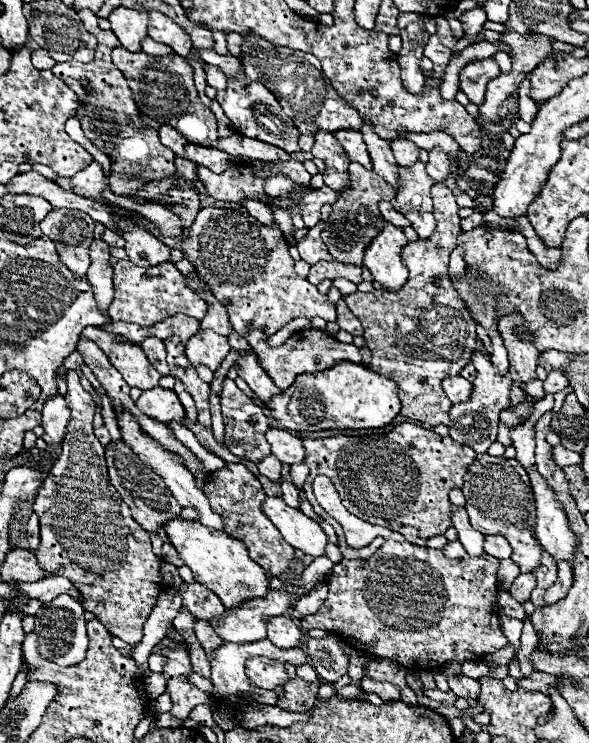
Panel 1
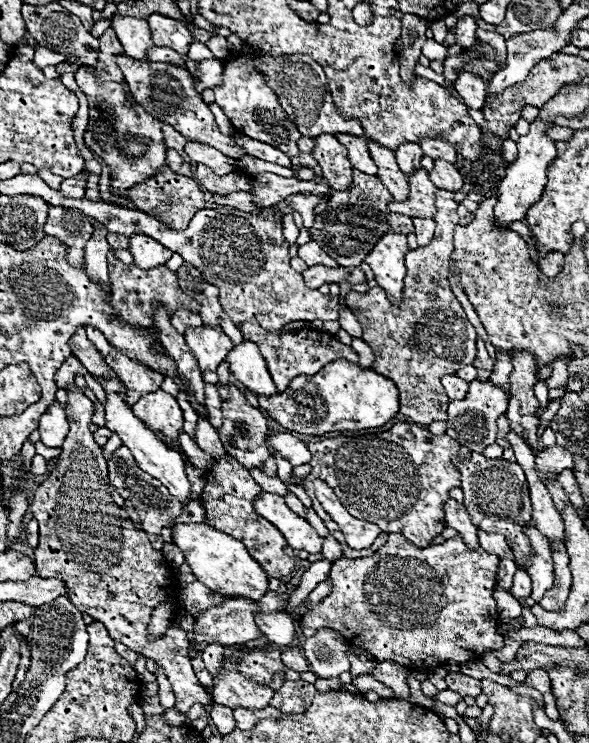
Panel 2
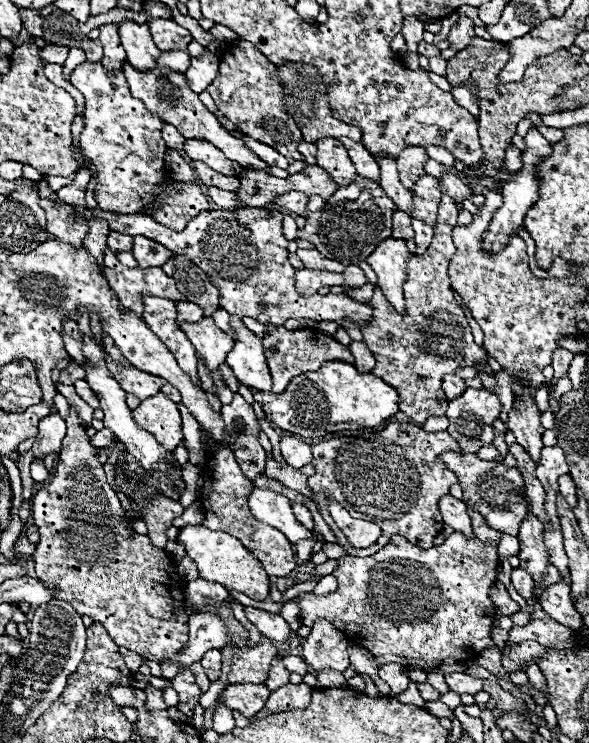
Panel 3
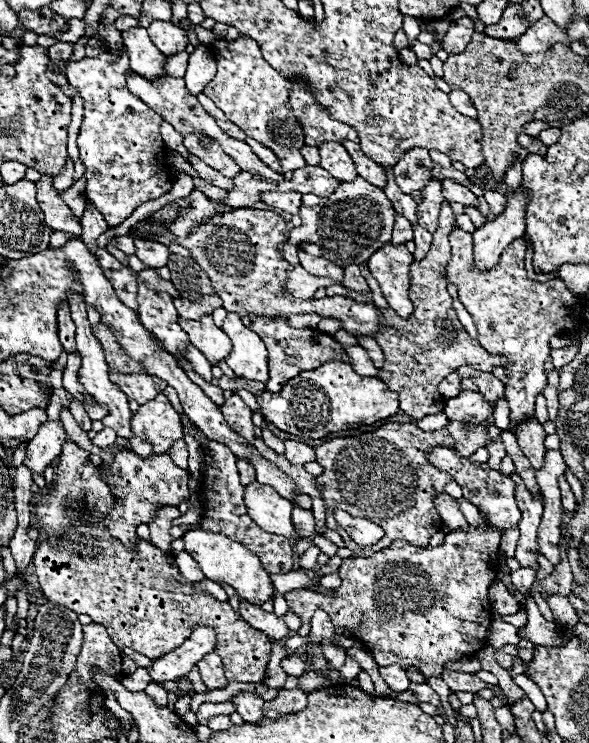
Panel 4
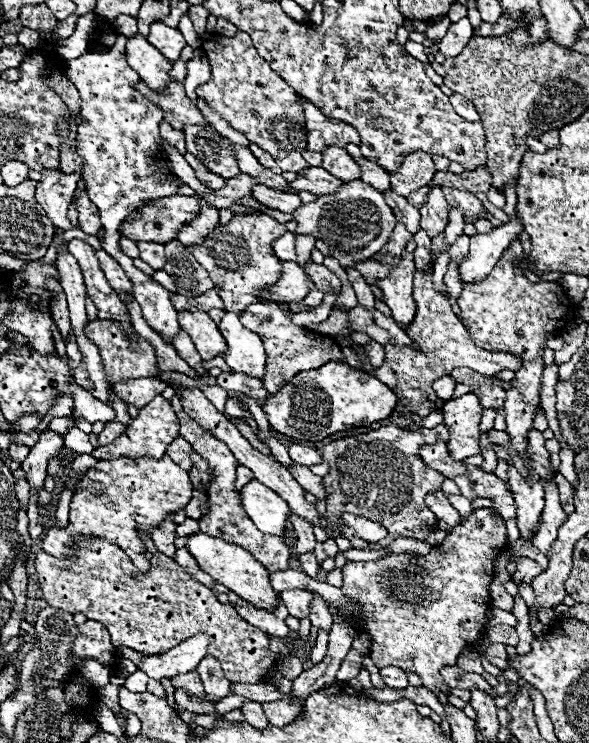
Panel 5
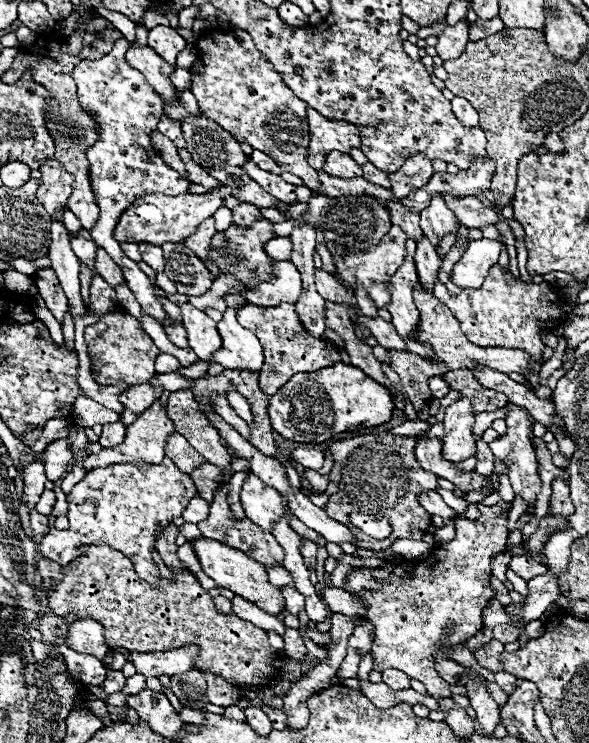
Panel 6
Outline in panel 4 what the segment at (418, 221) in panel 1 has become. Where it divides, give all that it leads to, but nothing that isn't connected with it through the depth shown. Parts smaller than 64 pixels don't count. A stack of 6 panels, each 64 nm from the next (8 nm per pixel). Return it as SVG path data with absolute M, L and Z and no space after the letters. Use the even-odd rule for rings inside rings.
M414 224L414 242L416 242L416 252L414 252L414 260L422 260L430 248L432 242L432 234L422 228L420 224Z

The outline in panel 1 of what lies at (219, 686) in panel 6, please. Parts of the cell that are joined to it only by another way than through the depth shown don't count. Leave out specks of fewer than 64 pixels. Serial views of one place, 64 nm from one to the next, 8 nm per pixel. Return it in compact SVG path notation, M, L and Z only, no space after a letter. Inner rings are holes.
M194 618L194 632L196 632L196 638L200 640L200 644L204 646L206 652L218 648L220 644L224 644L224 642L220 640L220 636L216 636L216 632L212 630L212 626L210 626L206 620Z

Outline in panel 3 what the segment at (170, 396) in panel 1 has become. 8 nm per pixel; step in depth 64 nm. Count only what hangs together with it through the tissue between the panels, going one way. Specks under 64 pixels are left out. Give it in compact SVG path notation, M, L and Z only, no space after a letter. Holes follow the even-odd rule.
M162 392L150 396L140 402L138 408L132 410L134 420L148 432L156 436L156 440L168 450L176 448L182 442L182 420L178 406Z

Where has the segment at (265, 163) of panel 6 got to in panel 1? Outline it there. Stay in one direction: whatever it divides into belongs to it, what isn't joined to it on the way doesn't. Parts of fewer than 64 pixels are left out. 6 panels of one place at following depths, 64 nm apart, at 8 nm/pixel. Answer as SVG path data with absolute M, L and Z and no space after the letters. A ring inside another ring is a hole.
M240 134L220 138L218 148L232 154L234 158L250 158L250 160L262 160L262 162L276 162L276 160L290 158L288 152L284 152L272 144L264 144L260 140L252 140L252 138L240 136Z

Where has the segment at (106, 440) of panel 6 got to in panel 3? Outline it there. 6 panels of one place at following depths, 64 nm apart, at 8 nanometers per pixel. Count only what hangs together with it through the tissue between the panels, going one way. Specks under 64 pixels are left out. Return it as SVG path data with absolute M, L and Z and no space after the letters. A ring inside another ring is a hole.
M102 428L102 430L98 430L90 440L92 440L92 444L96 444L96 448L106 448L106 446L114 440L114 434L112 434L110 430Z

